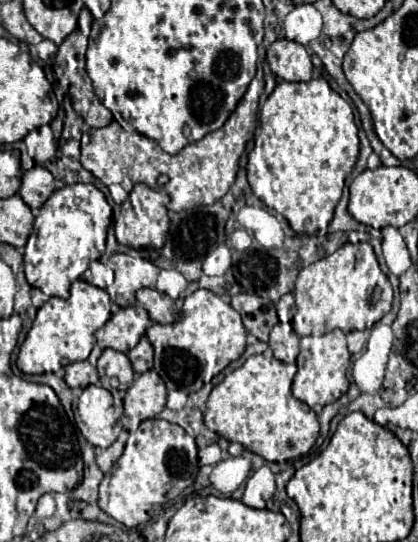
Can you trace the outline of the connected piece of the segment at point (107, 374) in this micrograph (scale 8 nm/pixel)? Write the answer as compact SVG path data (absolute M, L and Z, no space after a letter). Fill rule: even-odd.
M104 349L104 353L98 359L98 373L102 387L110 393L116 393L116 397L120 399L134 381L134 371L128 357L114 349Z

